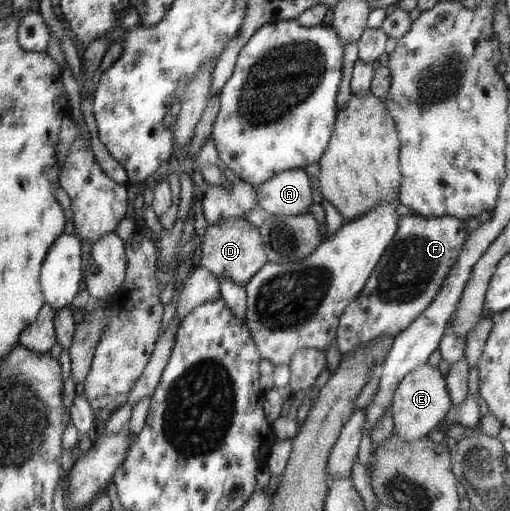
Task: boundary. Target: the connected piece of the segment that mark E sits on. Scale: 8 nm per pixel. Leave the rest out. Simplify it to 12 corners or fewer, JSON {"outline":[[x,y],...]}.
{"outline":[[422,364],[398,385],[392,431],[412,442],[452,406],[445,377]]}

